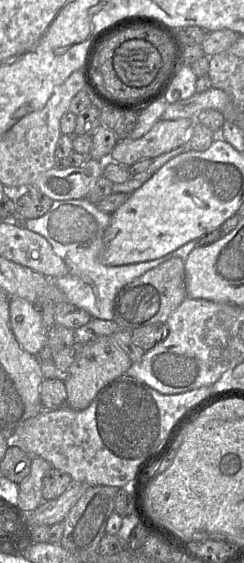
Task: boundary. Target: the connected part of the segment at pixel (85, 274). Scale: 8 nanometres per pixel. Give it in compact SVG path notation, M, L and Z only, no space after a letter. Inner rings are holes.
M84 199L55 200L50 210L43 216L25 220L24 227L43 236L52 246L53 252L61 257L69 268L69 273L54 280L66 300L78 308L86 310L93 318L114 320L114 302L118 293L135 278L171 258L185 260L198 245L192 240L161 258L127 264L107 266L101 263L100 254L104 247L104 236L110 224L111 215L100 211L95 204Z

